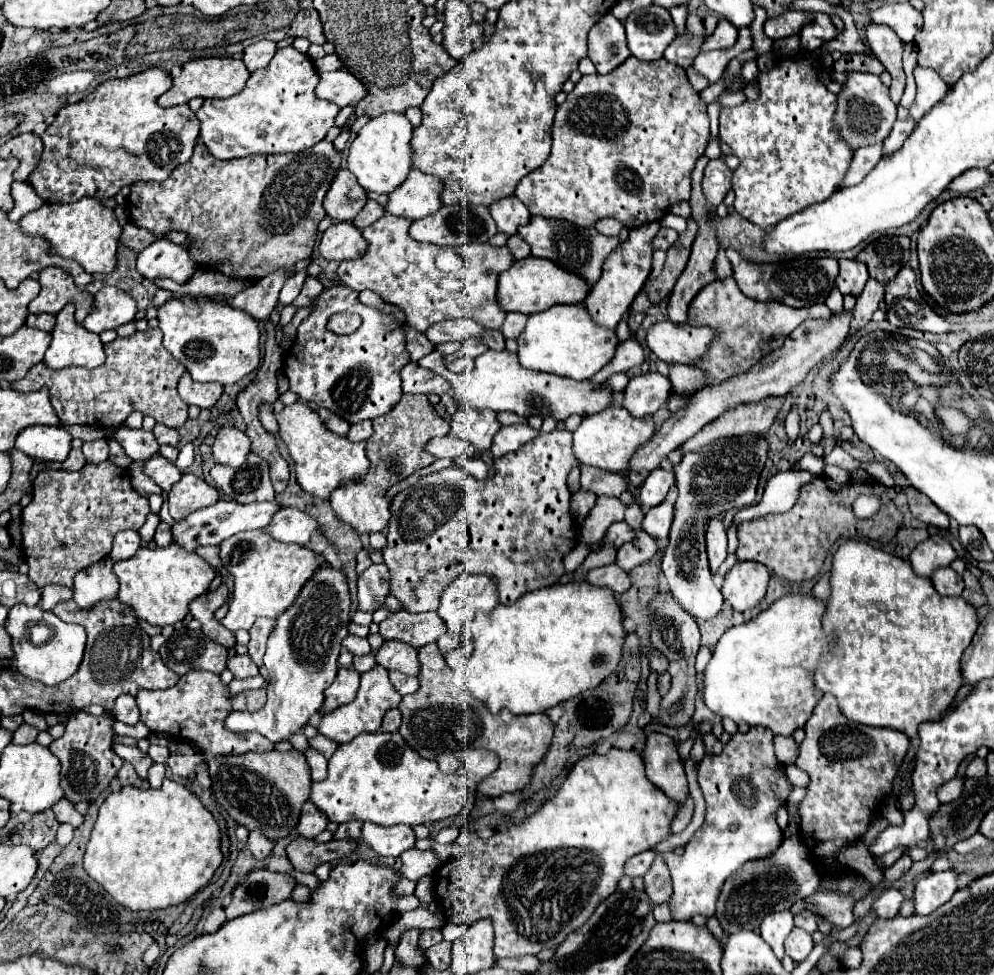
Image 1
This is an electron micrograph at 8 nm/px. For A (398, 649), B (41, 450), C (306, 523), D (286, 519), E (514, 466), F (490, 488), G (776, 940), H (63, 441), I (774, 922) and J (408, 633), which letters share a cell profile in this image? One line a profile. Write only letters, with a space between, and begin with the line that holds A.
A
B H
C D
E F
G I
J

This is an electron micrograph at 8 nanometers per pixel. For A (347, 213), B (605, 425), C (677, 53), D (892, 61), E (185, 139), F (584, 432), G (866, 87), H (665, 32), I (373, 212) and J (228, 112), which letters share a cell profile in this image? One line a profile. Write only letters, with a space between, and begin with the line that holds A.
A
B F
C
D
E
G
H
I
J

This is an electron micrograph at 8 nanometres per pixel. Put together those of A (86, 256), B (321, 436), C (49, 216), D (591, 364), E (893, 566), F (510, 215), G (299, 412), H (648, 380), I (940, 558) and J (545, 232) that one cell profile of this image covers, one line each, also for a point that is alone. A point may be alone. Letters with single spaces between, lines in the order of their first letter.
A C
B G
D
E
F
H
I
J

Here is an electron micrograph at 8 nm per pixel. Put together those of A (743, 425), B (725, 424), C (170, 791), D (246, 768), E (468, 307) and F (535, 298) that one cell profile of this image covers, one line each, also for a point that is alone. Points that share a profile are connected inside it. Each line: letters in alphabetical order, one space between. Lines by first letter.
A B
C
D
E
F

